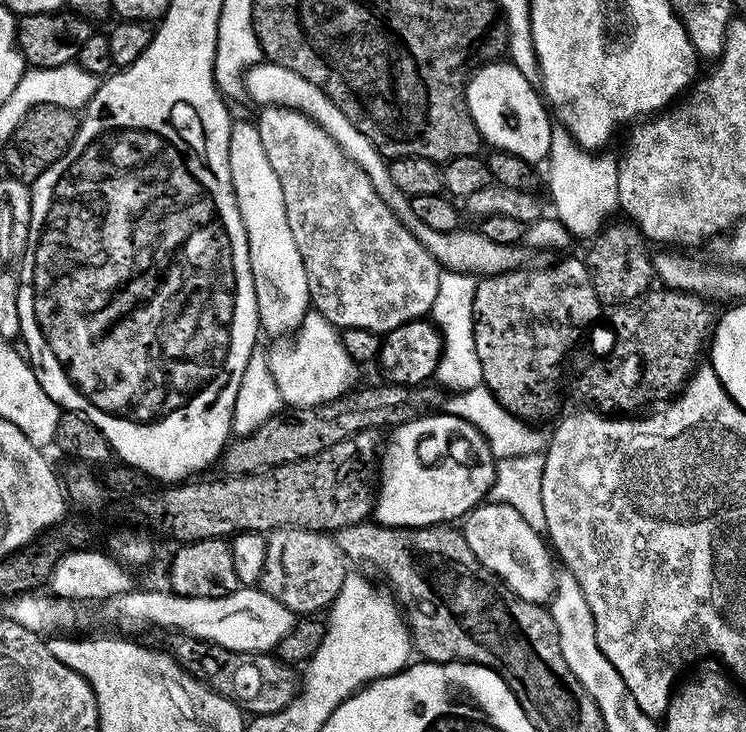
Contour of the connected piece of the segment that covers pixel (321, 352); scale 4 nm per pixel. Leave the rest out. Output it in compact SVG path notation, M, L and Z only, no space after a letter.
M310 310L295 329L289 344L280 344L268 352L270 370L278 382L281 401L294 408L315 408L330 400L339 400L349 391L354 361L344 349L344 341L336 325L321 312Z

